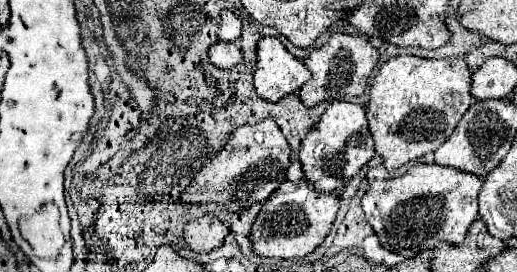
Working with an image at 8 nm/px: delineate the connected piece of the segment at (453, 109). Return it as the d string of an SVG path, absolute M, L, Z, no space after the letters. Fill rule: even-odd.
M399 55L381 65L369 91L367 123L375 141L375 153L383 159L387 171L395 171L405 163L421 159L425 153L439 149L439 145L447 141L449 133L453 133L471 105L473 97L469 93L469 85L471 73L461 59L421 59L413 55Z

